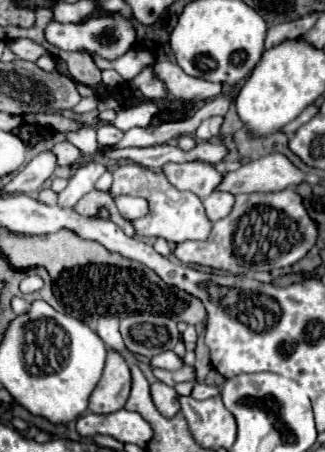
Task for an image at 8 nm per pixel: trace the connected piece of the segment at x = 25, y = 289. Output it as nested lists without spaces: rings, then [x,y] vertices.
[[[28,275],[28,277],[20,283],[20,291],[22,291],[24,295],[36,293],[36,291],[40,291],[42,287],[44,287],[44,281],[42,281],[42,277],[38,277],[38,275]]]

